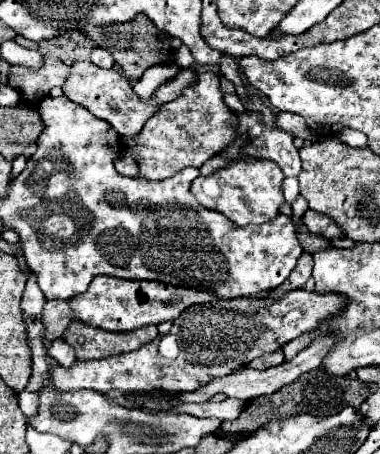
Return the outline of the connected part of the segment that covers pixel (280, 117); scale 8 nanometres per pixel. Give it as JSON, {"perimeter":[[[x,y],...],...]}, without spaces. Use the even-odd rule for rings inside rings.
{"perimeter":[[[279,112],[277,114],[277,122],[275,122],[279,128],[291,132],[295,138],[301,138],[303,140],[308,140],[312,143],[318,141],[319,137],[316,132],[313,132],[301,116],[297,114],[291,114],[291,112]]]}

